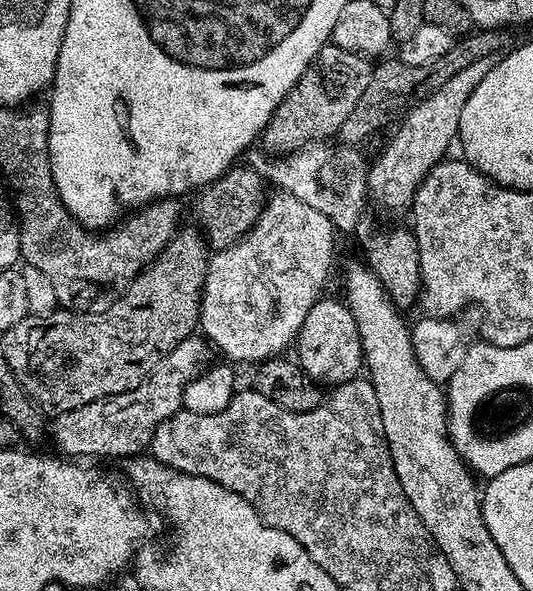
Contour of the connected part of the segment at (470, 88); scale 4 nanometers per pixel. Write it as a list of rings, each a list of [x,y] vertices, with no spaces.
[[[484,56],[481,60],[471,62],[471,66],[463,66],[439,90],[435,90],[427,98],[418,100],[408,112],[404,113],[405,120],[399,124],[397,130],[400,136],[393,144],[393,148],[385,153],[384,160],[379,166],[371,164],[368,167],[368,195],[374,196],[380,205],[387,204],[389,208],[401,209],[405,205],[413,204],[413,195],[417,187],[425,181],[425,175],[436,165],[450,155],[449,147],[454,147],[458,139],[459,114],[463,114],[463,106],[467,106],[467,98],[483,82],[486,74],[493,69],[493,56]]]

